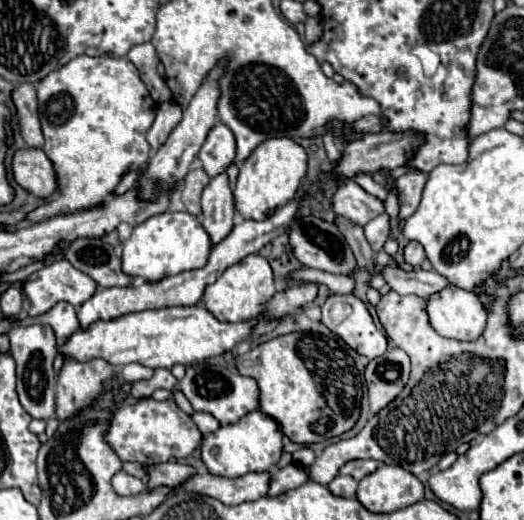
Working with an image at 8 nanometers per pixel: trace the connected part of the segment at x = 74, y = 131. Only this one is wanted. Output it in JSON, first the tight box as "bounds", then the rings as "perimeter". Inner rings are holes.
{"bounds":[24,55,156,223],"perimeter":[[[112,55],[74,57],[72,61],[52,71],[52,75],[46,75],[38,83],[38,111],[44,133],[42,149],[54,165],[58,189],[50,199],[46,199],[44,205],[38,205],[26,215],[24,219],[26,223],[40,223],[56,215],[76,213],[104,203],[114,193],[116,185],[128,171],[140,169],[150,159],[150,145],[146,141],[146,131],[154,121],[156,103],[152,101],[146,85],[142,83],[140,71],[136,71],[136,67],[128,63],[126,57],[120,59]]]}

